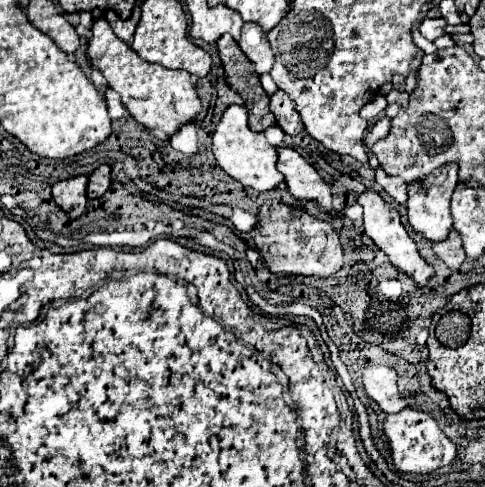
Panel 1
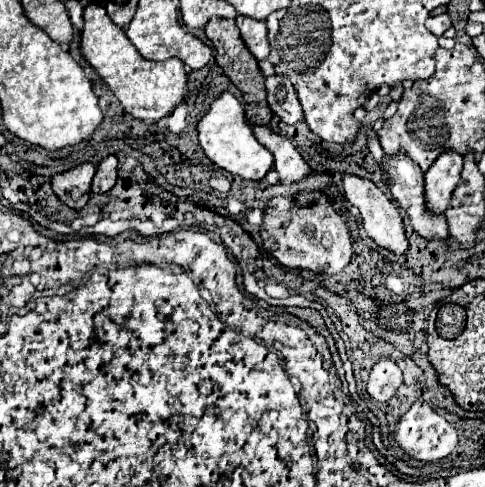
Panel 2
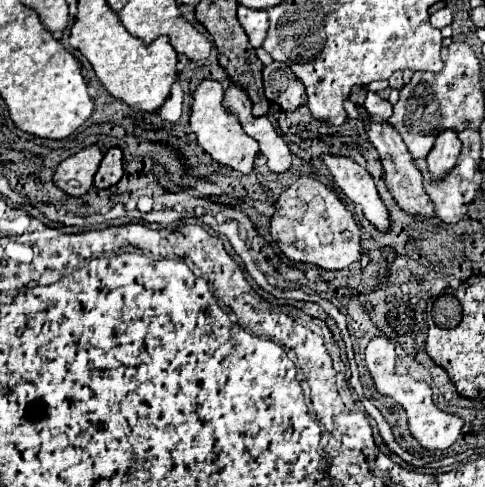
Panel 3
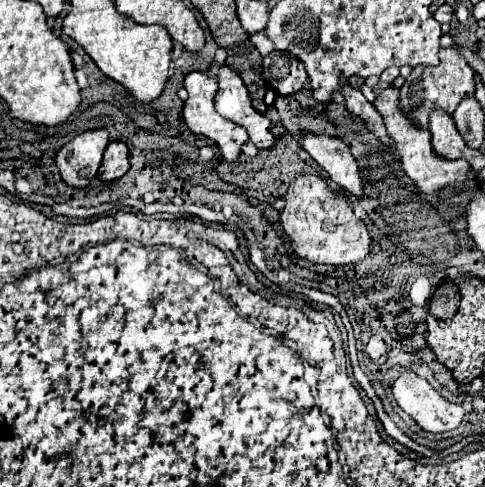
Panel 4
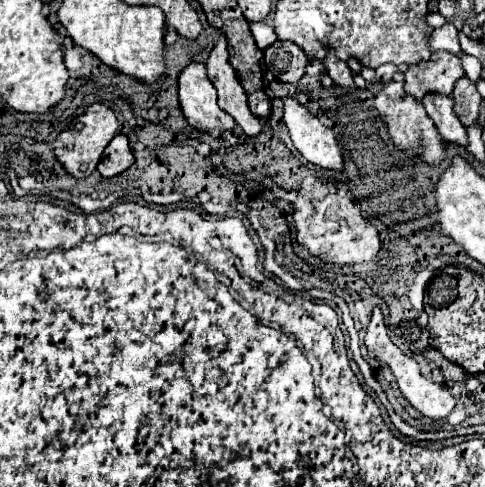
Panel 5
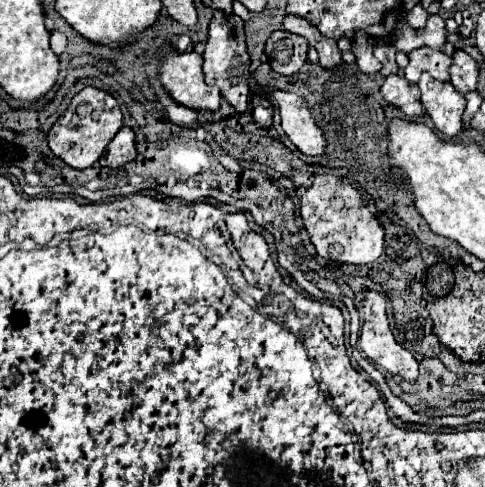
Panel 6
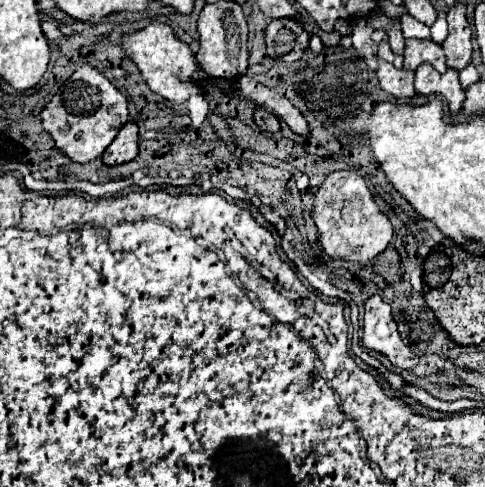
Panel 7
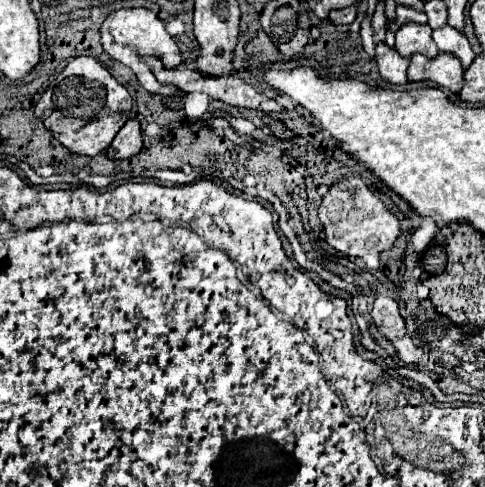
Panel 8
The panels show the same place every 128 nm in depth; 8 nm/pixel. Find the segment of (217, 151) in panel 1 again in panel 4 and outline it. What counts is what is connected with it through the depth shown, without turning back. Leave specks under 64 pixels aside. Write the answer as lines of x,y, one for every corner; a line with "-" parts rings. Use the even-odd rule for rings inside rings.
190,72
190,74
186,74
186,78
184,78
184,88
186,88
186,92
188,92
188,98
186,98
184,108
182,108
182,116
184,116
186,126
188,126
194,134
202,134
202,136
214,140
214,144
220,146
220,152
222,152
222,156
224,156
226,160
230,160
230,162
236,160
238,154
240,154
240,146
242,146
244,142
248,142
248,134
246,134
246,130
244,130
242,126
238,126
238,124
222,118
222,116
214,110
214,96
216,96
216,92
218,92
216,80
210,78
208,74
204,74
204,72

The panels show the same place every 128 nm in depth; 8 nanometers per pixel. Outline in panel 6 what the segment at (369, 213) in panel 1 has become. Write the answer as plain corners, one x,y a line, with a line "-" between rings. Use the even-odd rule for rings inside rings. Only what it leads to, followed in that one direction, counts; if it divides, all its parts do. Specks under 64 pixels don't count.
266,90
266,98
274,102
280,108
282,116
282,130
292,140
292,144
310,156
322,156
324,154
324,136
322,130
312,120
312,114
306,106
306,102
298,94
288,94
280,90

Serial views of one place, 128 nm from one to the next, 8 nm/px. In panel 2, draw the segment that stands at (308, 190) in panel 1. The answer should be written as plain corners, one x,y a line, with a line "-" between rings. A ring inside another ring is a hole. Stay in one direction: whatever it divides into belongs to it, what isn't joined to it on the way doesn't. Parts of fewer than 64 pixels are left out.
250,126
256,134
256,140
264,144
274,156
274,170
280,176
282,184
292,184
310,174
310,166
298,154
298,150
290,144
290,140
282,134
276,134
270,126

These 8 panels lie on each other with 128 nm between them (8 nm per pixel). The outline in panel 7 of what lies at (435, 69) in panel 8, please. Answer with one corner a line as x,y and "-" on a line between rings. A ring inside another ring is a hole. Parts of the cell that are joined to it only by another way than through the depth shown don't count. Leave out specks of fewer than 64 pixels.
420,64
416,68
414,86
416,86
416,92
420,94
442,96
448,102
450,112
458,112
462,108
464,90
460,86
458,72
454,68
448,68
444,74
440,74
430,64

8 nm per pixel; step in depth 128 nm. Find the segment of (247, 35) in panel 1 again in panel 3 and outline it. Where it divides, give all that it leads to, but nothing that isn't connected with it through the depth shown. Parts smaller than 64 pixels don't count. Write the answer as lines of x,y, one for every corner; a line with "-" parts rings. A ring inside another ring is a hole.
242,4
238,6
238,20
242,28
246,30
250,44
254,48
262,46
266,30
268,30
268,14
266,10
254,10
254,8
244,8

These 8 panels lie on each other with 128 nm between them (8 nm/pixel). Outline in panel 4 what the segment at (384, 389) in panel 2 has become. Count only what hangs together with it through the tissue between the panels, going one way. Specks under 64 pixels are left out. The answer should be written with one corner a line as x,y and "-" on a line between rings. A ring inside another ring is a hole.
376,334
368,340
366,344
366,354
376,362
376,364
384,364
386,362
386,344
384,340
-
404,370
392,384
392,396
398,406
410,414
418,426
426,432
452,430
462,422
462,404
442,398
428,380
416,376
412,370

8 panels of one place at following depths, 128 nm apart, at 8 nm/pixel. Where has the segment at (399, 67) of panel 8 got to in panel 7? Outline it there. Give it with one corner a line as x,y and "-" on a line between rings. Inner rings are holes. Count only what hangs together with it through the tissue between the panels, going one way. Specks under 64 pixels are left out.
380,60
376,76
380,80
382,90
390,92
396,98
410,98
414,96
414,78
410,78
410,72
406,68
396,68
392,62

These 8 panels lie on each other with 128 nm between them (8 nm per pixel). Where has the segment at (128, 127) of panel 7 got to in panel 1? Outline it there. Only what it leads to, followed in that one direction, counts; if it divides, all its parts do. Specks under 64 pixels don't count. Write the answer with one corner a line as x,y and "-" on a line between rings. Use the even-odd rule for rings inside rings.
102,164
98,166
92,174
90,174
90,182
88,182
88,198
100,198
112,184
112,178
110,178
110,166
108,164

